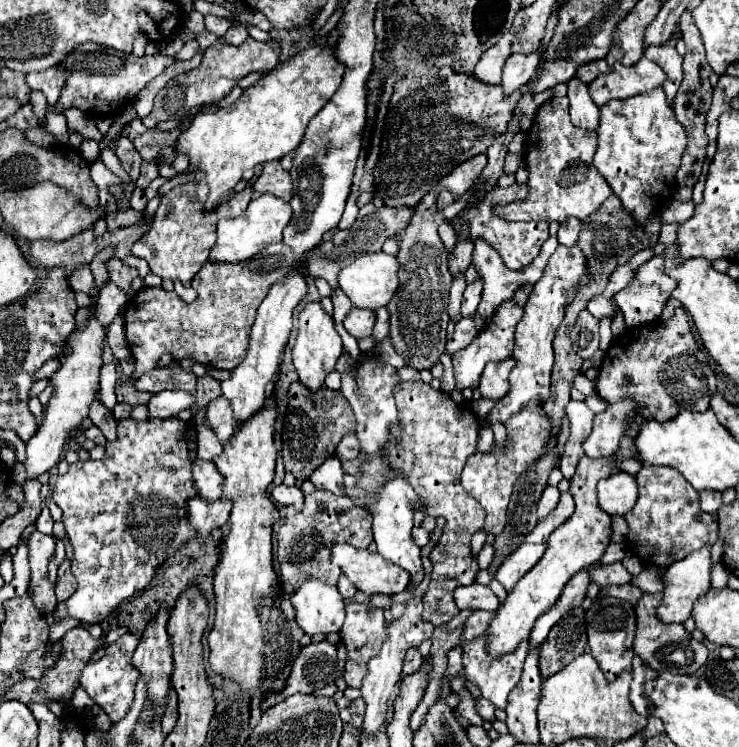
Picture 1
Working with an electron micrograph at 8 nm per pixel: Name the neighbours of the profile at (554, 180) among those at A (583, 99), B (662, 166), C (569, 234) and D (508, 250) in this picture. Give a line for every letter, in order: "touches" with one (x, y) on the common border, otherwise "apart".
A: touches (572, 121)
B: touches (596, 167)
C: touches (572, 216)
D: touches (519, 221)

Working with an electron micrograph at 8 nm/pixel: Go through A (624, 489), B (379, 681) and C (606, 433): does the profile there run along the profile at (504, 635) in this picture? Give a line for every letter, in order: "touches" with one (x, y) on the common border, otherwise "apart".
A: touches (597, 494)
B: apart
C: touches (599, 457)

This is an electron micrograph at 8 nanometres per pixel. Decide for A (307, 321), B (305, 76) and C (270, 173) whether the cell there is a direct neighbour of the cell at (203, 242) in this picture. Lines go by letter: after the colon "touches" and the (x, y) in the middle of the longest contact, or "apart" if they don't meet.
A: apart
B: touches (217, 206)
C: touches (253, 182)

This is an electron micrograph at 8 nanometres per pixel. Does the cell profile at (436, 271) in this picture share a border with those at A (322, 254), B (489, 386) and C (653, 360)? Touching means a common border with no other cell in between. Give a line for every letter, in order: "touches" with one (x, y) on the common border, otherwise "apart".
A: touches (409, 221)
B: apart
C: apart

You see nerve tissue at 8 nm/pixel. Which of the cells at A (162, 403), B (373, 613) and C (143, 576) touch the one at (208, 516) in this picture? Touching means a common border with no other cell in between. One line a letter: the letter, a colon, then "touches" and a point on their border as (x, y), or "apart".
A: apart
B: apart
C: touches (186, 515)

